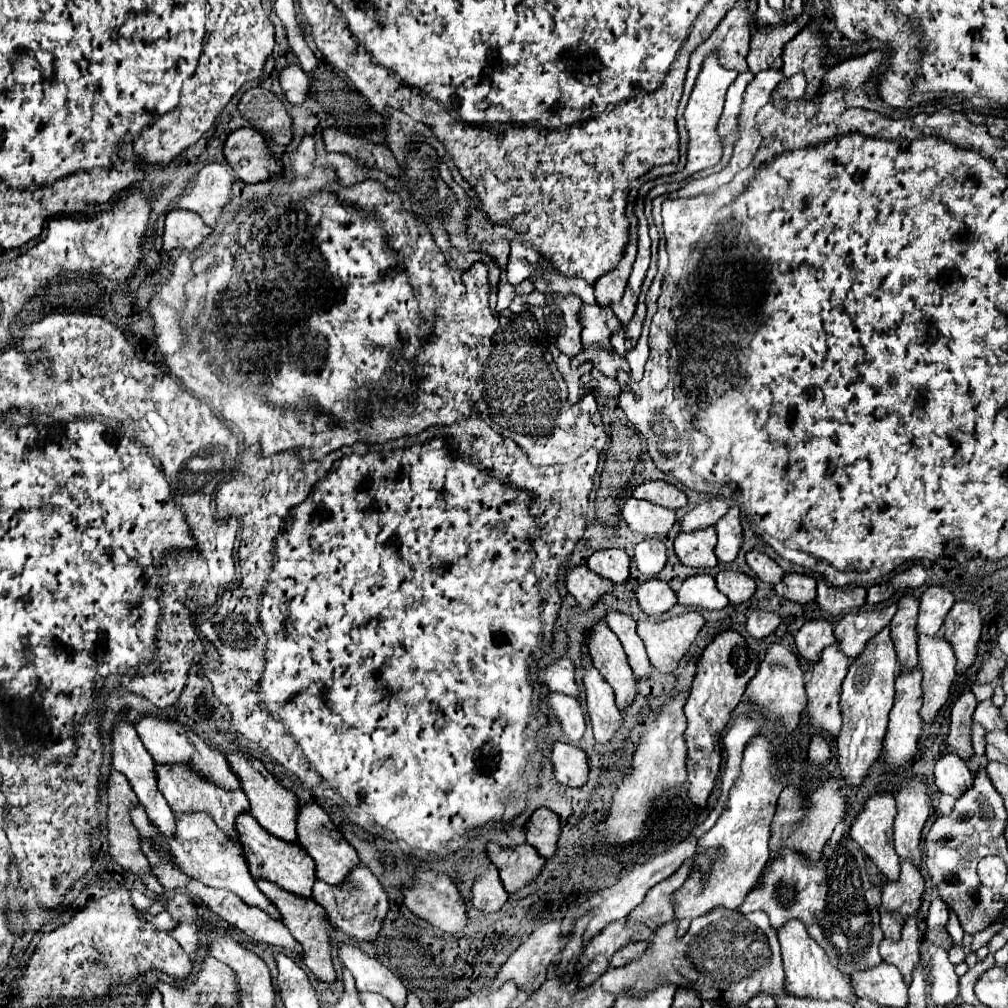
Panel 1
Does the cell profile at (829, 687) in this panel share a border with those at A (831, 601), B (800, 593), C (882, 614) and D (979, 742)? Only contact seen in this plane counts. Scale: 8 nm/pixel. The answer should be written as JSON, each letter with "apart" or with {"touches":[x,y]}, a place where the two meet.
{"A":"apart","B":"apart","C":{"touches":[843,652]},"D":"apart"}

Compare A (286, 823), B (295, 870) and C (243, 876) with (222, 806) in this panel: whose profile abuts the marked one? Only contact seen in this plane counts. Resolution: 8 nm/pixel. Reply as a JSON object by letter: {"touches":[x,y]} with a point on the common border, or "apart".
{"A":{"touches":[248,799]},"B":{"touches":[236,826]},"C":{"touches":[212,821]}}

